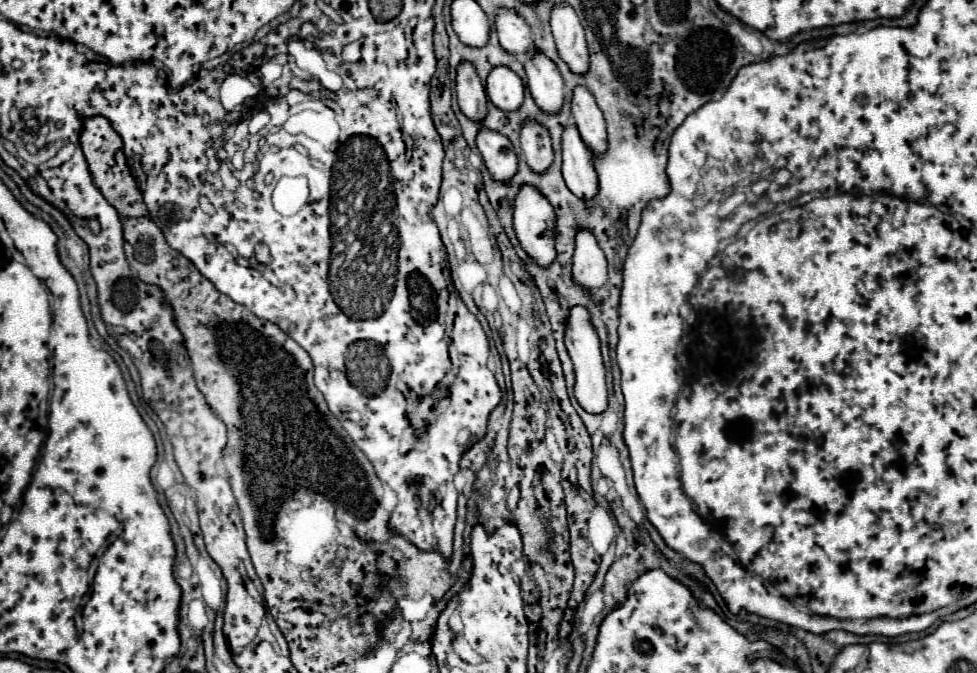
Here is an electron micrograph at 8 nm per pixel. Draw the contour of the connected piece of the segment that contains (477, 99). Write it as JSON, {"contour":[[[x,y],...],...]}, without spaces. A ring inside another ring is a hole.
{"contour":[[[462,60],[456,68],[456,96],[460,110],[468,118],[482,120],[486,116],[486,90],[474,64],[470,64],[468,60]]]}

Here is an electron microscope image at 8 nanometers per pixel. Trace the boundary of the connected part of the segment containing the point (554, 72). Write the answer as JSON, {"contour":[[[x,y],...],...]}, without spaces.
{"contour":[[[530,52],[524,70],[536,104],[546,112],[558,112],[564,102],[564,80],[558,66],[548,56],[542,56],[542,52]]]}

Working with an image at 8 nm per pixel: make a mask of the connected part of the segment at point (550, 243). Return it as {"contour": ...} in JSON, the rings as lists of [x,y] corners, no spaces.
{"contour":[[[524,184],[514,198],[514,230],[522,248],[542,266],[556,258],[554,250],[556,214],[538,188]]]}

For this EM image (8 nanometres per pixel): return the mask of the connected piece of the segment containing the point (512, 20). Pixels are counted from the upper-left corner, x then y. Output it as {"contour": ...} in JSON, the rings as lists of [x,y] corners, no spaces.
{"contour":[[[498,8],[496,12],[496,30],[500,38],[500,46],[514,56],[524,56],[532,46],[530,26],[518,12],[510,12],[510,8]]]}

